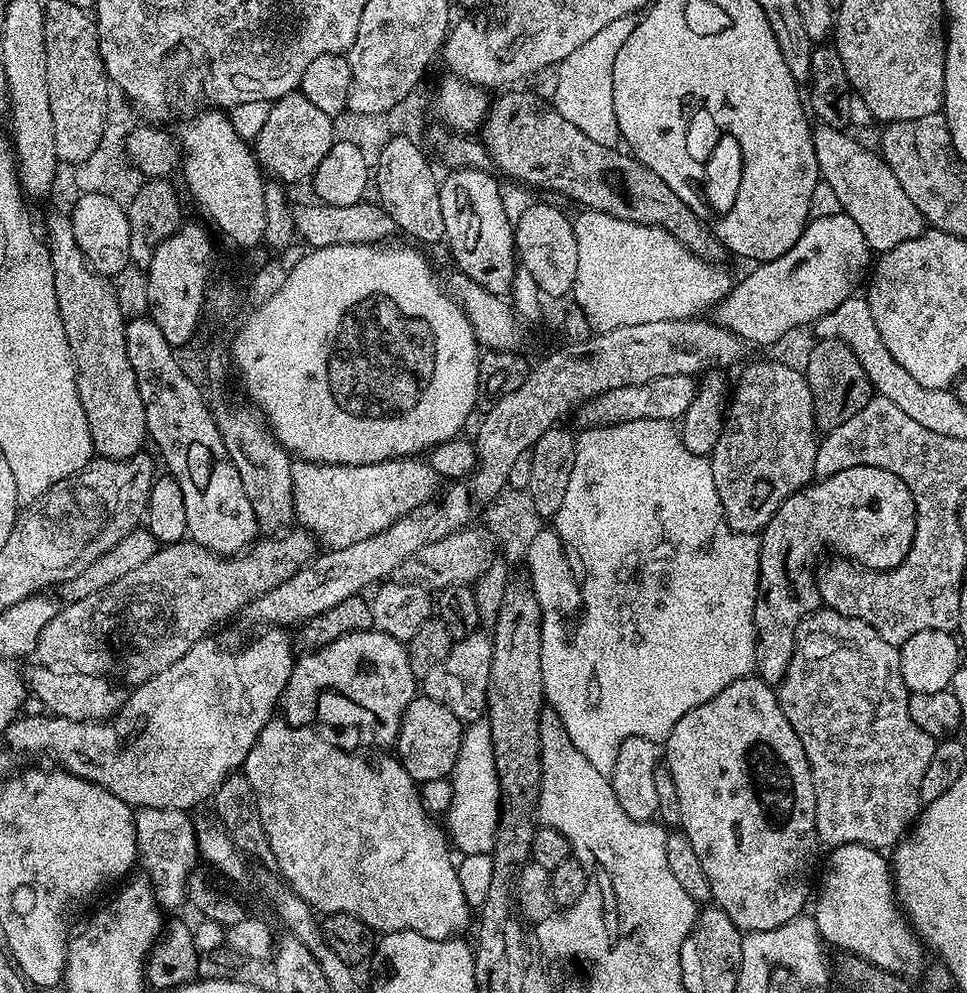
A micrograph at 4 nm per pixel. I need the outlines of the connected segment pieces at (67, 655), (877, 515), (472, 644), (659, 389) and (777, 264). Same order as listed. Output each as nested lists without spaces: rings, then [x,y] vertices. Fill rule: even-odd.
[[[288,530],[283,534],[265,535],[263,537],[265,540],[263,538],[257,539],[247,550],[230,557],[220,556],[217,552],[211,552],[209,548],[203,548],[200,544],[195,544],[191,538],[179,540],[177,544],[166,544],[157,547],[154,555],[146,558],[146,562],[142,562],[142,566],[138,566],[135,570],[130,570],[130,574],[122,574],[122,578],[118,578],[118,582],[98,590],[98,594],[90,594],[73,604],[64,604],[63,607],[56,611],[40,634],[38,645],[39,663],[46,668],[59,666],[65,670],[81,672],[82,674],[94,674],[95,676],[104,676],[109,674],[108,672],[125,672],[128,675],[129,685],[145,684],[150,678],[154,678],[154,674],[166,670],[166,666],[174,666],[174,662],[178,662],[178,658],[182,658],[182,654],[186,654],[186,650],[190,650],[190,646],[194,646],[194,642],[205,639],[211,633],[208,631],[215,624],[220,624],[223,620],[230,619],[235,612],[243,613],[253,600],[258,599],[259,596],[266,594],[270,590],[274,590],[274,586],[282,586],[282,582],[286,582],[286,578],[294,578],[294,574],[298,574],[298,570],[302,570],[312,561],[318,552],[318,544],[312,533],[307,530],[292,531]]]
[[[859,464],[858,466],[850,466],[846,470],[838,470],[838,474],[833,476],[825,476],[817,479],[808,485],[807,488],[801,488],[792,496],[787,496],[785,500],[778,506],[776,512],[770,518],[770,522],[759,533],[760,541],[760,586],[756,589],[756,605],[754,606],[754,614],[752,621],[756,627],[756,663],[755,671],[760,679],[770,685],[779,685],[784,679],[786,670],[788,669],[788,659],[792,656],[792,642],[796,638],[796,627],[799,626],[801,620],[805,616],[817,611],[818,608],[818,576],[812,567],[816,564],[816,555],[823,548],[833,548],[833,553],[847,554],[847,557],[853,564],[870,572],[891,572],[906,558],[906,554],[910,550],[910,546],[914,542],[914,530],[916,529],[916,507],[914,506],[914,498],[910,494],[910,486],[906,486],[906,482],[902,482],[902,478],[898,474],[890,474],[890,470],[882,470],[878,466],[866,466]]]
[[[477,630],[453,643],[450,654],[430,674],[422,677],[423,695],[442,702],[450,714],[462,722],[476,722],[485,715],[488,707],[488,682],[492,661],[492,637],[487,631]]]
[[[670,374],[666,378],[654,378],[638,386],[622,386],[618,390],[606,390],[592,400],[587,400],[575,409],[574,417],[581,429],[601,428],[607,424],[621,424],[631,420],[666,420],[679,422],[683,420],[690,402],[694,402],[697,381],[686,374]]]
[[[841,214],[830,218],[809,219],[798,242],[794,242],[794,246],[790,246],[786,254],[757,263],[756,269],[745,280],[737,279],[733,283],[727,298],[715,305],[715,323],[728,332],[733,332],[749,345],[776,344],[787,332],[792,332],[803,324],[805,326],[814,324],[818,318],[830,314],[830,310],[842,306],[842,302],[850,299],[859,289],[856,287],[859,286],[860,279],[862,284],[869,271],[868,256],[870,257],[870,249],[866,240],[862,238],[862,230],[858,230],[858,226],[849,216]]]

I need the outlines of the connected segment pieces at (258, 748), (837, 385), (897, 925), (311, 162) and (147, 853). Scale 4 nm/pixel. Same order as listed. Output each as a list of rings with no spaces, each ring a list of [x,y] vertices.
[[[273,718],[262,730],[262,734],[254,742],[250,754],[244,759],[242,774],[250,782],[256,795],[256,809],[272,851],[274,864],[280,867],[279,875],[283,877],[289,888],[302,897],[313,909],[329,914],[341,912],[360,919],[365,926],[376,934],[386,932],[413,932],[422,934],[431,940],[450,940],[464,934],[468,923],[473,923],[474,908],[468,905],[468,896],[460,885],[460,876],[456,873],[456,864],[452,861],[453,853],[450,851],[449,841],[445,833],[436,829],[433,817],[424,806],[421,789],[417,781],[406,774],[399,759],[380,760],[377,764],[367,764],[360,756],[351,756],[340,748],[335,748],[328,740],[319,736],[319,731],[308,726],[293,726],[283,719]]]
[[[816,340],[813,345],[808,352],[808,365],[803,365],[802,371],[808,377],[817,429],[827,434],[842,426],[842,422],[854,418],[854,414],[872,399],[874,389],[870,378],[866,378],[866,370],[862,370],[858,358],[854,358],[842,341]]]
[[[838,844],[825,862],[814,919],[825,945],[860,956],[887,972],[919,977],[926,964],[925,945],[896,899],[892,870],[883,851],[865,844]]]
[[[287,92],[275,101],[266,114],[266,123],[254,141],[256,162],[269,177],[291,186],[295,180],[306,181],[326,157],[338,134],[332,129],[333,117],[322,114],[303,92]]]
[[[148,807],[141,808],[135,813],[135,836],[136,850],[139,865],[143,865],[149,877],[154,876],[154,888],[157,897],[157,903],[165,910],[182,907],[188,896],[186,888],[188,884],[188,876],[192,872],[195,864],[199,863],[199,852],[196,844],[195,823],[191,821],[189,816],[183,809],[178,808],[160,808]]]

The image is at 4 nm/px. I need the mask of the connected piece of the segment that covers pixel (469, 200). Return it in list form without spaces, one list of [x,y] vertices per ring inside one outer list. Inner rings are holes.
[[[458,168],[449,173],[445,180],[443,177],[439,181],[440,201],[444,240],[456,259],[455,267],[474,278],[478,286],[490,290],[496,296],[507,297],[518,268],[512,261],[516,256],[518,236],[512,233],[512,220],[504,209],[500,184],[495,180],[497,177],[483,168]]]

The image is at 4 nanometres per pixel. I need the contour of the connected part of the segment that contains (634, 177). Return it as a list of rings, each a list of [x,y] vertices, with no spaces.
[[[516,90],[505,91],[503,94],[500,94],[505,94],[505,96],[500,96],[497,98],[497,100],[495,97],[495,99],[491,101],[488,114],[484,117],[484,122],[478,129],[478,140],[481,144],[483,144],[485,151],[488,152],[491,167],[495,169],[497,173],[505,172],[510,179],[521,180],[522,183],[529,184],[529,186],[532,188],[545,188],[545,190],[548,192],[557,192],[557,194],[560,196],[569,196],[570,199],[577,200],[578,203],[584,204],[580,206],[583,206],[585,209],[594,212],[605,212],[606,214],[617,216],[623,220],[629,220],[635,224],[649,224],[655,228],[666,230],[670,234],[674,234],[674,238],[678,238],[678,242],[682,242],[682,246],[686,246],[686,250],[690,250],[695,256],[702,258],[703,260],[709,262],[720,262],[724,260],[722,258],[723,256],[726,256],[726,249],[723,243],[721,243],[721,241],[718,239],[717,233],[715,236],[715,234],[712,233],[711,230],[708,229],[707,226],[704,225],[694,213],[692,213],[692,211],[694,211],[693,205],[682,202],[682,198],[678,198],[678,194],[674,194],[674,190],[670,190],[670,186],[666,186],[666,182],[662,182],[662,178],[658,178],[658,174],[654,174],[654,170],[647,168],[644,163],[636,159],[635,156],[629,154],[627,151],[621,150],[621,152],[619,152],[619,147],[594,142],[594,138],[590,138],[585,132],[582,131],[581,128],[574,126],[574,122],[566,122],[566,118],[562,118],[560,111],[549,103],[549,101],[547,104],[542,97],[535,96],[535,94],[532,92],[512,91]]]

